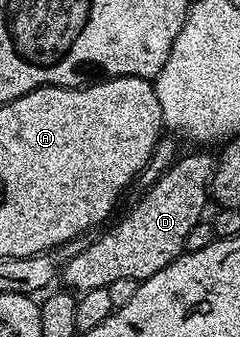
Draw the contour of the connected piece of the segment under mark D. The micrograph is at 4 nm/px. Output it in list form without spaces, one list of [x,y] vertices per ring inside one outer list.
[[[209,151],[197,152],[201,153],[178,156],[177,162],[144,190],[141,202],[122,221],[114,220],[102,237],[86,244],[65,262],[59,277],[70,285],[66,285],[70,290],[82,294],[92,289],[108,289],[115,279],[135,279],[140,283],[186,252],[189,236],[200,223],[205,204],[210,204],[215,168],[214,154],[212,157],[205,153]]]

